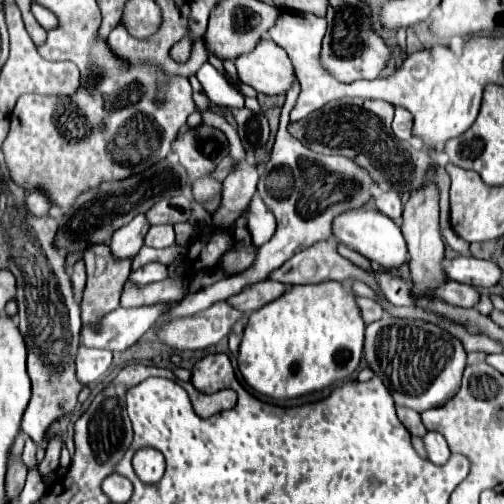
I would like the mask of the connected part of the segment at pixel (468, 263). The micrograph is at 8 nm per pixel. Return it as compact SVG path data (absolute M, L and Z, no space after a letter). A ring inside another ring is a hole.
M457 256L449 264L445 264L445 272L451 280L493 288L501 280L501 268L491 260L479 260L473 256Z

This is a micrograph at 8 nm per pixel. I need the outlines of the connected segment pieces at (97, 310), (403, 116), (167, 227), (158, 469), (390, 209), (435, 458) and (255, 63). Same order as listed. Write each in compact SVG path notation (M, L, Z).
M97 244L97 248L89 248L89 252L85 252L83 258L87 264L87 286L81 298L81 320L83 326L89 326L97 324L97 320L101 320L105 312L111 312L119 306L121 288L131 274L131 260L115 260L107 244Z
M397 108L395 110L395 118L393 118L395 136L401 138L401 140L411 140L413 138L411 128L413 128L413 116L405 108Z
M161 224L161 226L151 226L147 236L145 236L145 246L151 248L167 248L175 244L175 234L171 224Z
M141 448L135 452L133 468L143 484L157 484L165 472L165 458L155 448Z
M381 192L377 198L375 198L375 204L377 204L377 210L383 212L385 216L397 220L401 218L401 212L403 212L403 202L399 198L397 192Z
M427 432L423 440L425 440L429 460L433 464L445 464L449 460L449 448L447 448L447 442L445 442L445 438L441 434Z
M263 38L253 52L239 56L235 66L243 84L269 96L287 94L297 82L287 52L269 38Z

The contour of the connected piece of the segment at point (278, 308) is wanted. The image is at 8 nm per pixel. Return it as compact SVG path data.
M341 282L289 286L285 296L251 312L239 346L239 372L253 390L271 398L297 398L323 390L337 380L351 378L357 370L363 330L355 294Z

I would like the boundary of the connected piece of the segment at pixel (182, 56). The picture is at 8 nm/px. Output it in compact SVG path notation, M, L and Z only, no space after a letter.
M179 40L179 44L175 44L173 48L171 48L171 56L175 58L175 60L179 60L179 62L185 62L185 60L189 60L189 52L191 52L191 40Z

